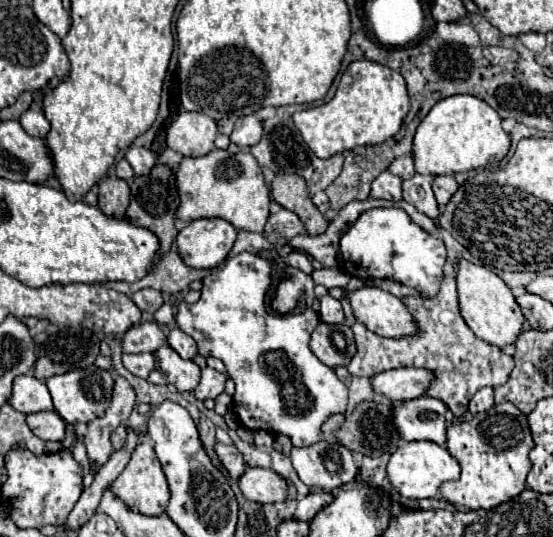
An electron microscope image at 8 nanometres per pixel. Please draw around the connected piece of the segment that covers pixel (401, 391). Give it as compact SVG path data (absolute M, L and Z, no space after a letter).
M422 367L392 369L388 373L378 373L372 377L374 391L386 395L390 401L408 401L422 397L434 383L434 373Z

